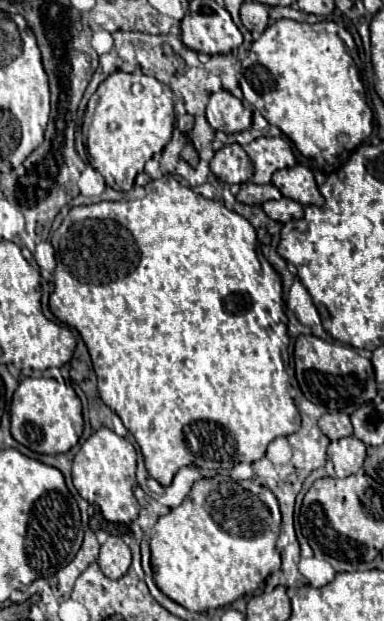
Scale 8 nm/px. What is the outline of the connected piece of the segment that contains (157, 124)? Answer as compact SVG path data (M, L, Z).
M142 72L110 74L88 102L82 134L90 156L90 166L96 168L106 184L120 192L130 192L134 178L144 170L144 164L160 152L172 136L174 102L168 86Z

